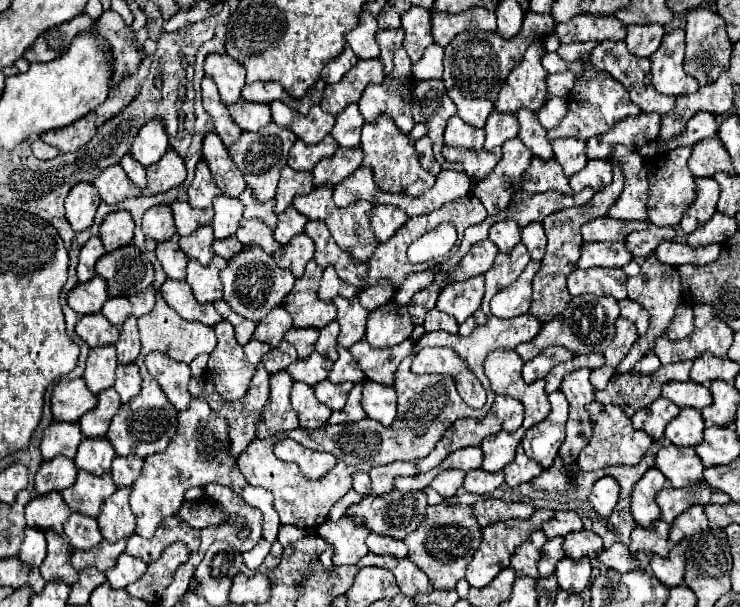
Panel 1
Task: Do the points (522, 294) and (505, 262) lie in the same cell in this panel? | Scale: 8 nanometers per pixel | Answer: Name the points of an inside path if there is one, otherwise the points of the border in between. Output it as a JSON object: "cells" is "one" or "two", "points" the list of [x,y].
{"cells":"two","points":[[492,316],[491,300],[500,291],[508,287],[510,283],[515,283],[531,260]]}

